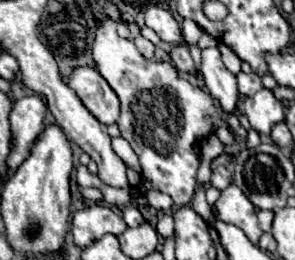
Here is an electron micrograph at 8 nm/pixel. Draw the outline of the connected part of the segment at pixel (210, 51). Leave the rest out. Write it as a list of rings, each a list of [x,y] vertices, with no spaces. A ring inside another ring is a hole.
[[[208,47],[202,51],[202,75],[210,95],[218,101],[220,109],[224,113],[232,113],[238,103],[236,75],[224,67],[218,47]]]

